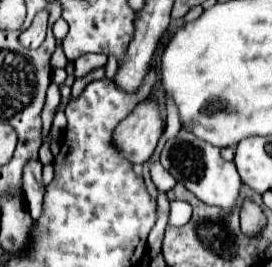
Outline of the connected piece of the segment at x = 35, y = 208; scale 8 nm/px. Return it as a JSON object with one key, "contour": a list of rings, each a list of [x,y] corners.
{"contour":[[[29,161],[23,171],[23,193],[27,201],[27,209],[31,217],[37,221],[43,213],[43,199],[45,199],[45,183],[41,183],[41,163]]]}

